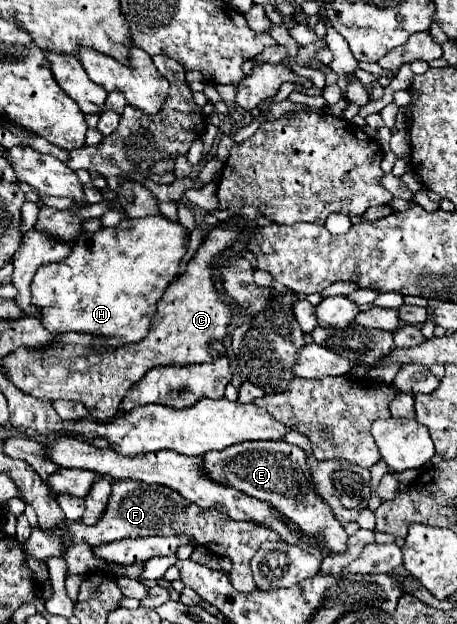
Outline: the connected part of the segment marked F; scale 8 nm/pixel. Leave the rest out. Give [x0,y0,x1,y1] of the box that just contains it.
[68,480,282,592]

